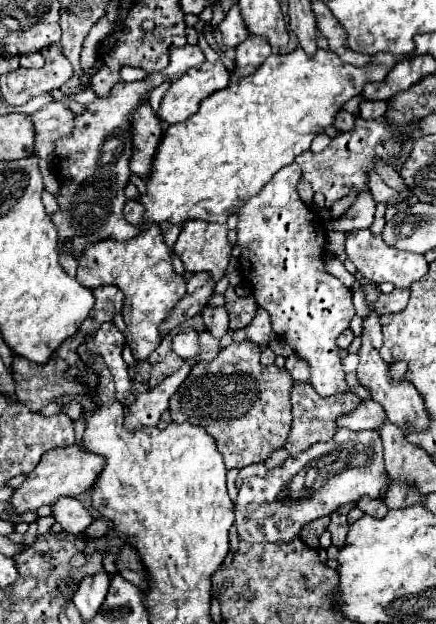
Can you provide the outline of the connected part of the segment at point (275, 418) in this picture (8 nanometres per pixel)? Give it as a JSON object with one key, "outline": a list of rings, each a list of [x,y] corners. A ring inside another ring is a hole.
{"outline":[[[249,339],[227,345],[213,361],[197,363],[191,369],[189,377],[181,383],[177,393],[171,397],[171,419],[175,423],[189,421],[193,425],[203,425],[209,435],[215,437],[227,469],[243,469],[253,463],[263,463],[273,451],[283,447],[291,427],[289,393],[293,389],[293,379],[285,369],[279,369],[277,365],[261,365],[261,351],[261,345]]]}

